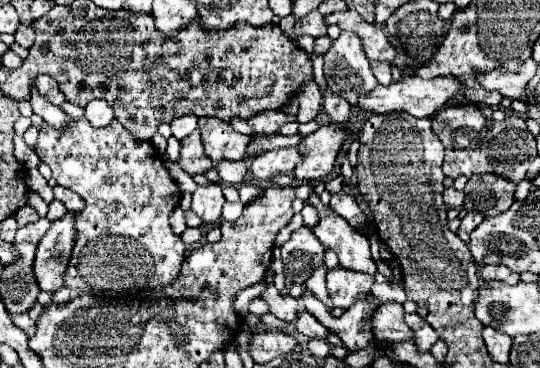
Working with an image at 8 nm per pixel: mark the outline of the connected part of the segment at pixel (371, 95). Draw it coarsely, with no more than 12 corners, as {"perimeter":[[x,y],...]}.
{"perimeter":[[404,76],[362,94],[356,108],[430,118],[456,78]]}

